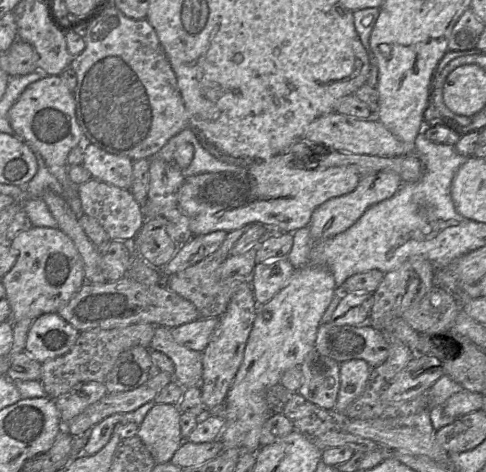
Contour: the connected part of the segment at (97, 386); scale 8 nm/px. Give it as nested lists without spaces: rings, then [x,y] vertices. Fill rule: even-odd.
[[[91,381],[78,384],[69,392],[56,398],[54,401],[63,425],[83,412],[89,405],[99,401],[106,393],[103,383]]]

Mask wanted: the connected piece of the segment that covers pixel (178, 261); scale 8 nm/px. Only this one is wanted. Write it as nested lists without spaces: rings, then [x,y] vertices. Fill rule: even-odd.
[[[214,231],[209,234],[193,236],[186,243],[178,246],[178,249],[171,260],[161,268],[165,276],[180,272],[219,249],[225,240],[228,232]]]

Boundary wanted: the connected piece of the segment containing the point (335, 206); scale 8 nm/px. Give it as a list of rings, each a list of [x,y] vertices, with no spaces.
[[[382,171],[362,176],[352,192],[331,198],[313,211],[307,226],[311,237],[314,240],[324,240],[343,233],[355,224],[368,208],[394,196],[401,184],[401,178],[394,172]]]

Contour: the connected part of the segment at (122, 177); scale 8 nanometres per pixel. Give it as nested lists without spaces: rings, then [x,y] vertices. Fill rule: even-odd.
[[[86,141],[82,165],[95,179],[130,189],[133,173],[133,160],[128,157],[108,153],[98,146]]]

